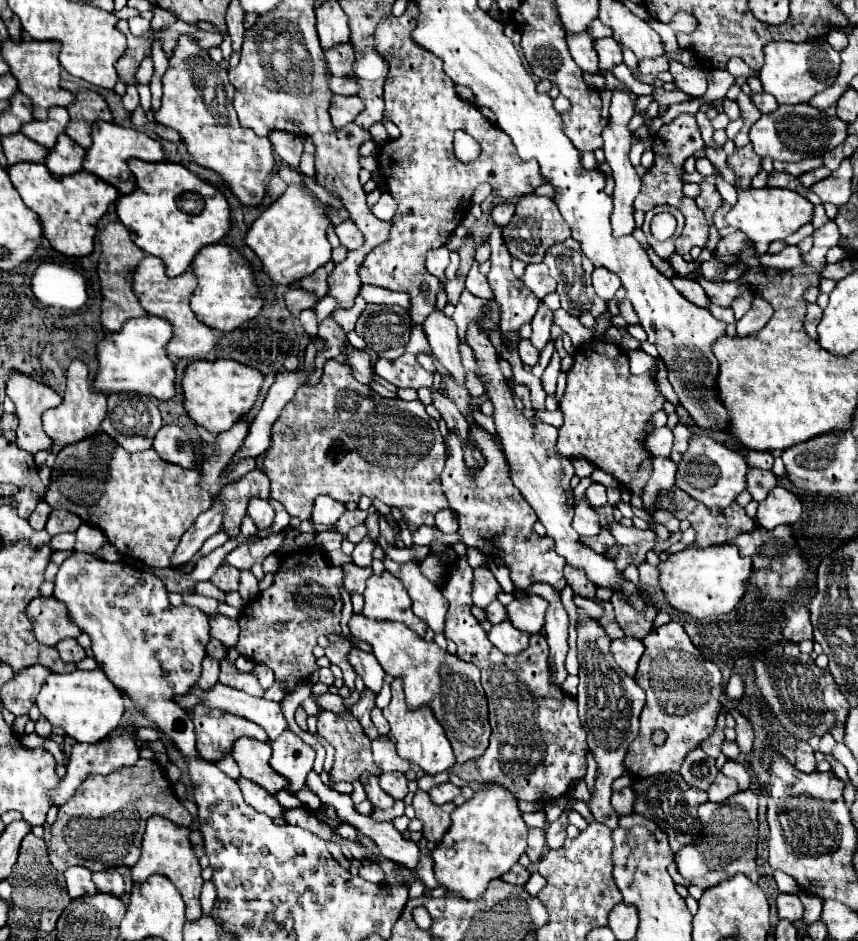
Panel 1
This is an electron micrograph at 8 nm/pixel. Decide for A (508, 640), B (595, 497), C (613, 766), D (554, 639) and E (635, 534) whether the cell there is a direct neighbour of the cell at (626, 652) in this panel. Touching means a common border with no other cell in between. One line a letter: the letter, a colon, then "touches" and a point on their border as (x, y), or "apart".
A: apart
B: apart
C: touches (617, 663)
D: apart
E: apart

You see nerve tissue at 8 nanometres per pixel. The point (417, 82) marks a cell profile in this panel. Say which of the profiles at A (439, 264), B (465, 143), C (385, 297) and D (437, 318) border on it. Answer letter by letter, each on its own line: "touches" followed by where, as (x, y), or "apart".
A: touches (424, 263)
B: touches (473, 140)
C: touches (391, 290)
D: touches (427, 314)

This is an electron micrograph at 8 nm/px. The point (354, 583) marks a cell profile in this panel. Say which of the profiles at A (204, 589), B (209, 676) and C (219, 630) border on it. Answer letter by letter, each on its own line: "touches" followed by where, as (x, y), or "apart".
A: apart
B: apart
C: apart

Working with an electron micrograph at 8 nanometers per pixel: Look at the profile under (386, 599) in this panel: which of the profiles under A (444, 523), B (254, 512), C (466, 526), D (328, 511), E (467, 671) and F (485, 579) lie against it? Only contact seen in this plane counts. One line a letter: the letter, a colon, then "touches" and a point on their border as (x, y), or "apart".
A: apart
B: apart
C: apart
D: apart
E: touches (393, 621)
F: apart

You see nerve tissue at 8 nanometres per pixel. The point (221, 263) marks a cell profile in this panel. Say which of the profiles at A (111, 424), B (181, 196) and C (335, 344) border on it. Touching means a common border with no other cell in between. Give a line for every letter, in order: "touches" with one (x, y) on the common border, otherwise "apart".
A: apart
B: touches (200, 249)
C: apart

